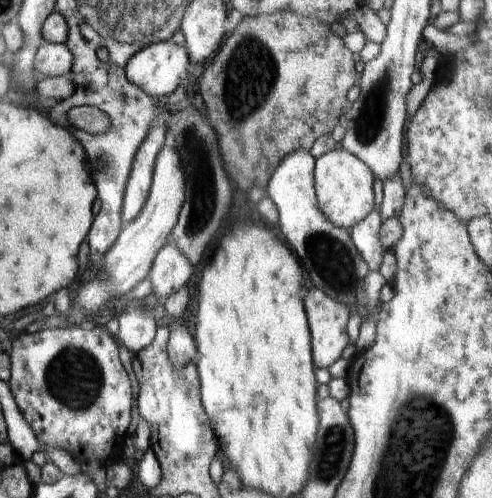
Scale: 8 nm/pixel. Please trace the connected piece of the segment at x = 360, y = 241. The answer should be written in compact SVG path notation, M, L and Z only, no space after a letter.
M373 210L362 222L352 227L351 239L368 268L379 270L385 248L380 244L381 213Z

